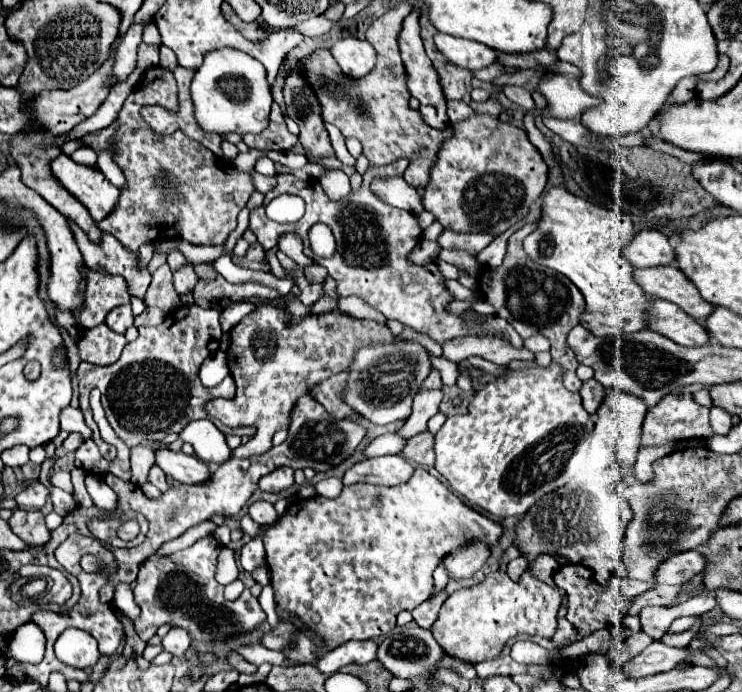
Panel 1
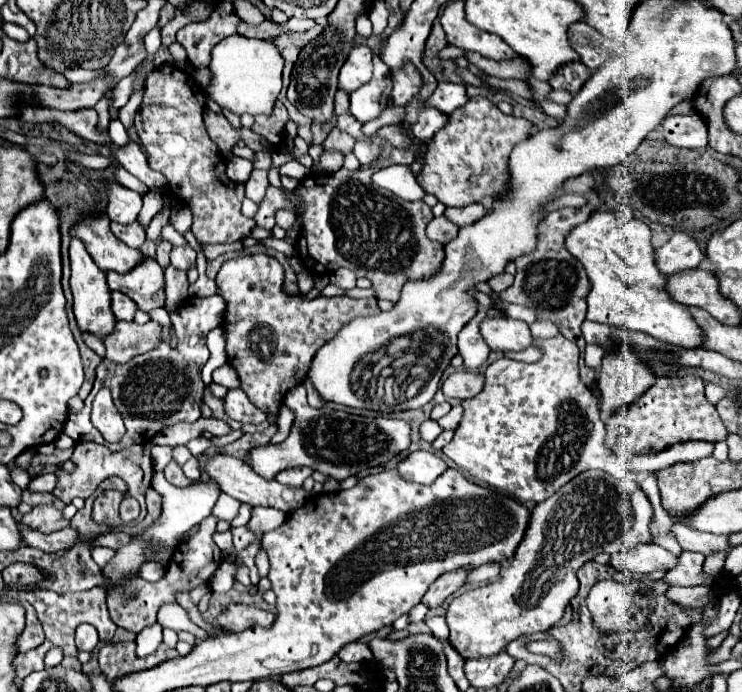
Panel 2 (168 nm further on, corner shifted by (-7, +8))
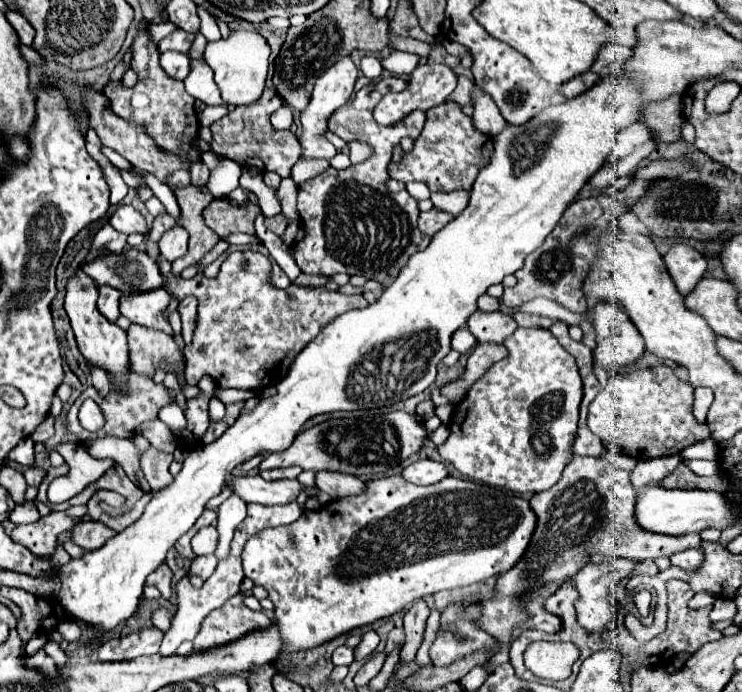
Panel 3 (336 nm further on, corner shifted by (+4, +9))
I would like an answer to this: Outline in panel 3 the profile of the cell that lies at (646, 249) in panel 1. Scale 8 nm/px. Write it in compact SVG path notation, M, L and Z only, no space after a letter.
M682 242L672 244L670 250L662 258L680 294L692 292L696 282L706 274L704 256L688 244L682 244Z

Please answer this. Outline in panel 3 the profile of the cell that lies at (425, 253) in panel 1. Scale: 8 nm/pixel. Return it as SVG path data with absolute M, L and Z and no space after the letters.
M432 208L432 210L428 210L428 212L420 212L418 228L420 228L420 232L426 232L428 236L432 236L432 234L436 234L438 230L442 230L450 220L452 220L450 214Z

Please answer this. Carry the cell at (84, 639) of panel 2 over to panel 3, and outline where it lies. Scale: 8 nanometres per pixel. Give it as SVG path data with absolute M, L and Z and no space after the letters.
M72 620L62 622L62 624L58 626L58 632L62 634L62 638L64 638L66 642L78 642L78 640L80 640L80 636L82 636L80 626L78 626L76 622L72 622Z

